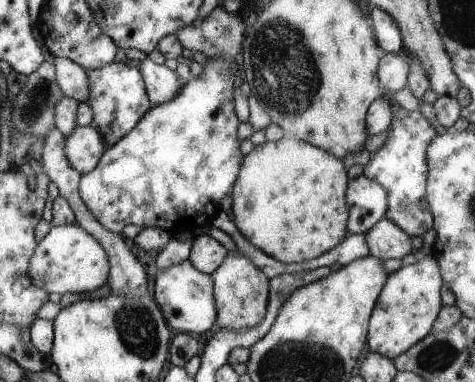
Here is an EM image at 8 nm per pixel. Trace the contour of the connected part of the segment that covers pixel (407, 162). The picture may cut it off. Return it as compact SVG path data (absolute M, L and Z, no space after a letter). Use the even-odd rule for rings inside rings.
M392 106L393 119L383 147L371 156L365 165L364 176L376 181L388 193L388 208L385 218L401 227L409 237L423 237L433 229L432 209L428 205L428 156L429 145L437 133L437 125L420 111L409 112L401 106Z

